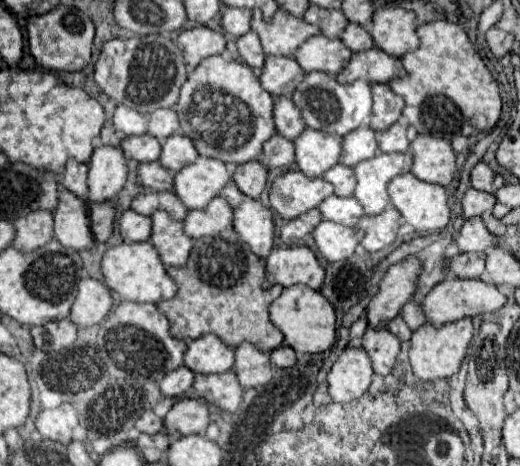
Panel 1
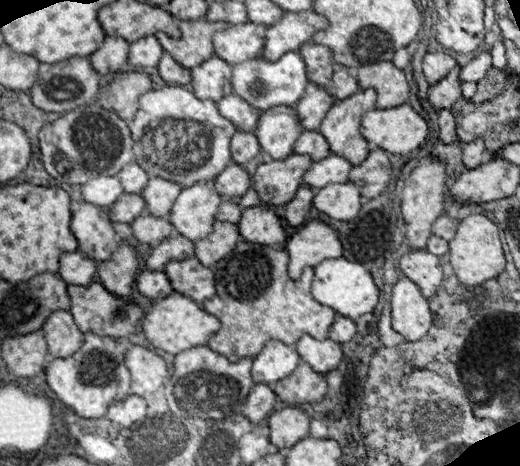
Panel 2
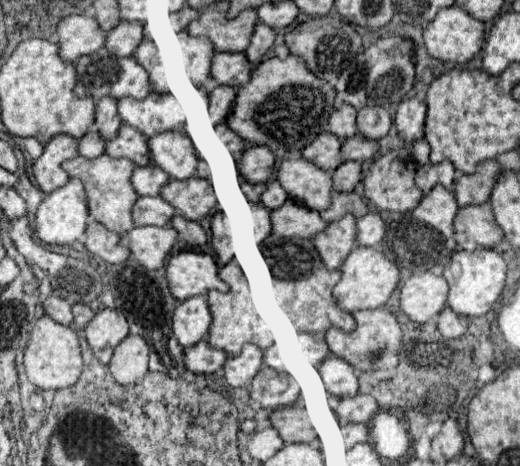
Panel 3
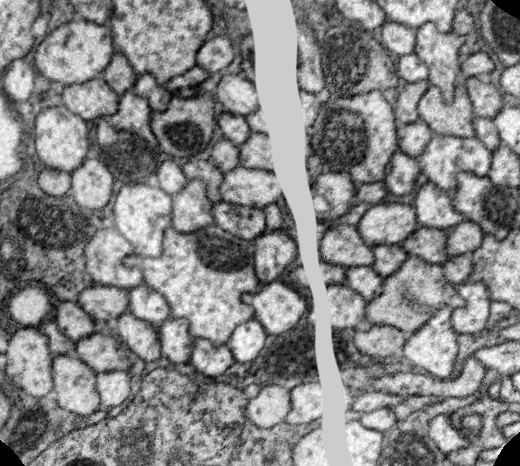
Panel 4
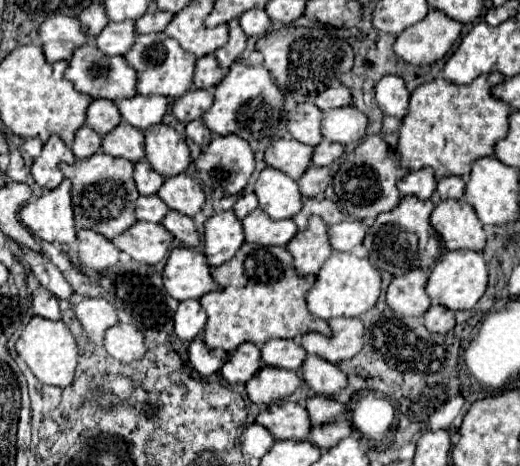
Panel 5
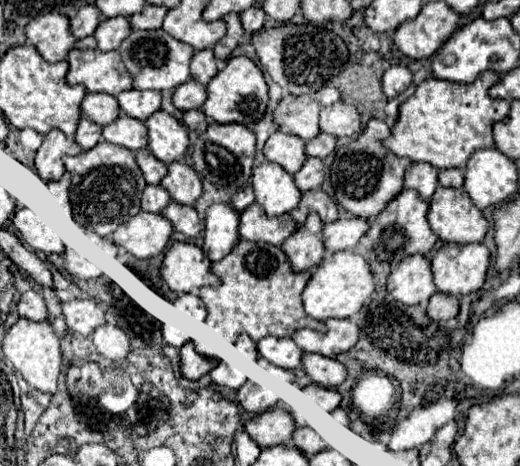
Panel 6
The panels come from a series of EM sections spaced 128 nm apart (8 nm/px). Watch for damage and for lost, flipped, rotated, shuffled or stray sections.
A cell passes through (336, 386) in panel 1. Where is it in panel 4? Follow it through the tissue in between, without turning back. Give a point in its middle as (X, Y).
(272, 406)

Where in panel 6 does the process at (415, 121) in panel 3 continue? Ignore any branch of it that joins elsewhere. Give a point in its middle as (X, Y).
(396, 79)

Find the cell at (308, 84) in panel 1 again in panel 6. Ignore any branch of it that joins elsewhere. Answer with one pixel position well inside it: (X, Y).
(131, 102)

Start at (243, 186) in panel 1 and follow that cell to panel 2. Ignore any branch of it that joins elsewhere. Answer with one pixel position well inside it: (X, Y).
(235, 181)

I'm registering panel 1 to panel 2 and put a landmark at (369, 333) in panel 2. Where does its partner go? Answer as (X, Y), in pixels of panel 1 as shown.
(311, 372)

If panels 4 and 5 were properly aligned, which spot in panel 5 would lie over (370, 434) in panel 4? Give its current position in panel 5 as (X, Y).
(52, 323)

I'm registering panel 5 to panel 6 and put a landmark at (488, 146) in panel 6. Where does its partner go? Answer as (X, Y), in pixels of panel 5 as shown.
(482, 154)

